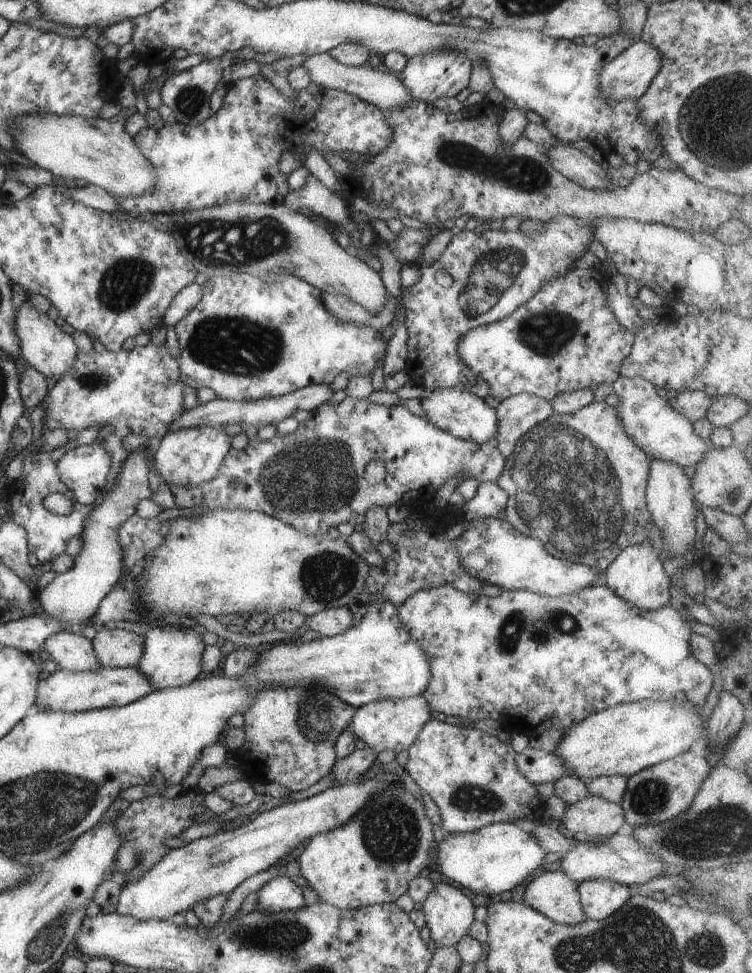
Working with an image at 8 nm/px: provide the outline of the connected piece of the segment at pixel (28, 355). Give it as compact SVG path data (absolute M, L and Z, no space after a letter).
M26 302L16 314L15 321L22 360L41 372L46 378L56 378L56 380L62 378L72 368L79 353L73 335L62 330L60 324L56 325L47 313L36 311Z

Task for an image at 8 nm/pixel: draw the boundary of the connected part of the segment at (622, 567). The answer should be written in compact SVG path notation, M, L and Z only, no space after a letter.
M642 543L639 545L632 545L626 547L617 556L612 564L606 569L603 577L603 583L619 597L622 597L630 605L637 606L642 610L653 611L654 609L662 608L668 604L673 603L670 597L671 578L666 575L662 567L662 560L659 557L661 547L654 547L651 543Z

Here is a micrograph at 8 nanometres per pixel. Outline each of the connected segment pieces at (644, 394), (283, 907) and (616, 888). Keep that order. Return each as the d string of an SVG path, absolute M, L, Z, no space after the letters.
M618 377L613 383L614 392L620 397L617 411L626 434L640 447L650 459L660 459L680 466L694 464L704 460L706 451L715 446L697 435L691 420L668 404L651 382L640 377Z
M288 875L272 878L257 891L257 898L255 910L261 913L295 911L305 904L302 888Z
M585 880L578 884L584 912L588 919L599 921L622 908L632 896L628 885L613 880Z

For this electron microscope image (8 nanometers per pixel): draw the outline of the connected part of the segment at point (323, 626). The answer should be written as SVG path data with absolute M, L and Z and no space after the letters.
M345 607L324 609L306 617L305 625L316 630L322 637L331 637L346 632L355 624L352 611Z

